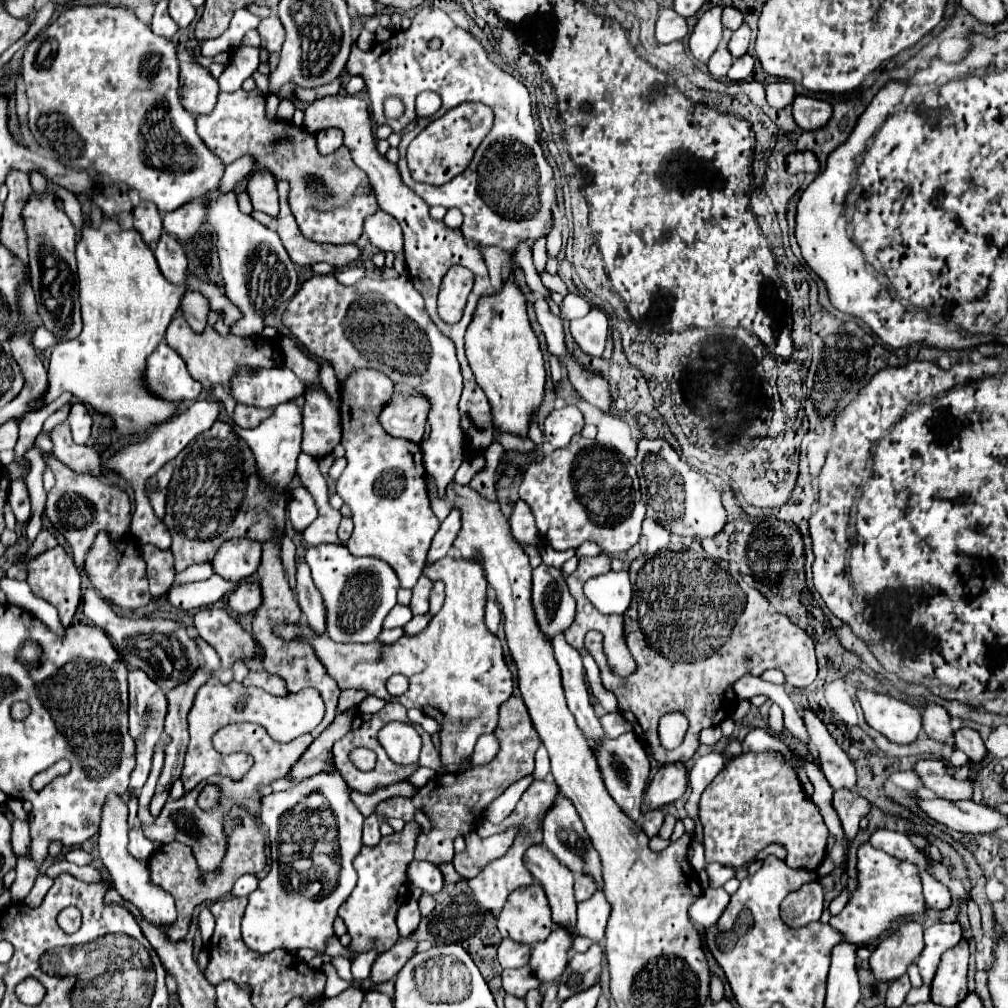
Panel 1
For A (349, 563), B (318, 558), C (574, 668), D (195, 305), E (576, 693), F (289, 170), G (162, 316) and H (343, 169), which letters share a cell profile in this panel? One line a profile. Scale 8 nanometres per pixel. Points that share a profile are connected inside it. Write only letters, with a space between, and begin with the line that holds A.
A B
C E
D
F H
G

